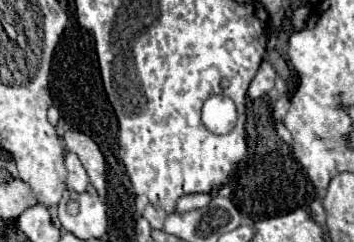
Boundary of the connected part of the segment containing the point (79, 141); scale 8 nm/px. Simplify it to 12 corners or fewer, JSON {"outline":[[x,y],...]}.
{"outline":[[67,131],[65,151],[83,163],[99,197],[107,193],[105,159],[85,133]]}

